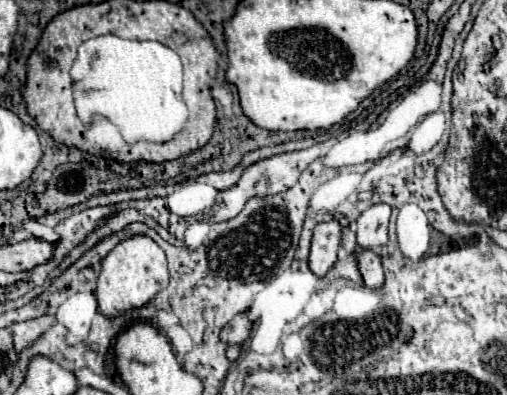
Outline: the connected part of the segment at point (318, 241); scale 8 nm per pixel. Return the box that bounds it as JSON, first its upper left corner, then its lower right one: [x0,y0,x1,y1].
[310,220,340,278]

